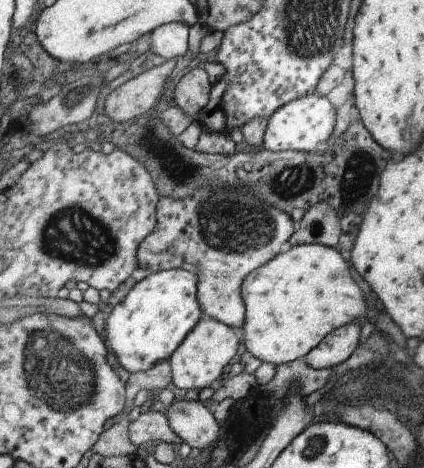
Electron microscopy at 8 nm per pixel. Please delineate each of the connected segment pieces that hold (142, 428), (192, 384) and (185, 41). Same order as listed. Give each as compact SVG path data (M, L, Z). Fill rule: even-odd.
M149 411L141 413L138 419L130 424L130 440L138 448L152 440L161 440L178 447L185 444L171 426L168 414Z
M206 316L171 359L175 385L186 391L204 390L206 392L216 380L222 378L228 364L240 354L242 341L240 331Z
M171 23L158 28L149 41L151 51L164 59L177 59L184 56L192 46L192 25Z

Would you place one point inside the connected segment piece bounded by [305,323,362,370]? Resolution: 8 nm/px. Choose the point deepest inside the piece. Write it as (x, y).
(338, 348)

